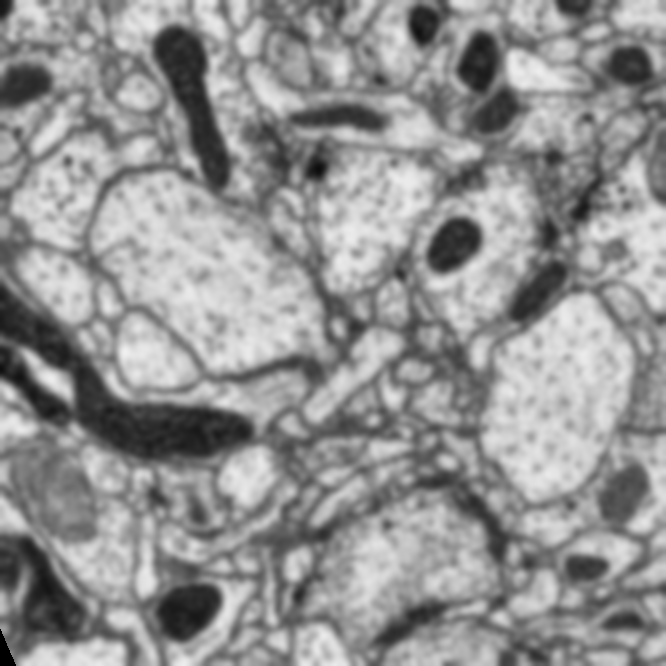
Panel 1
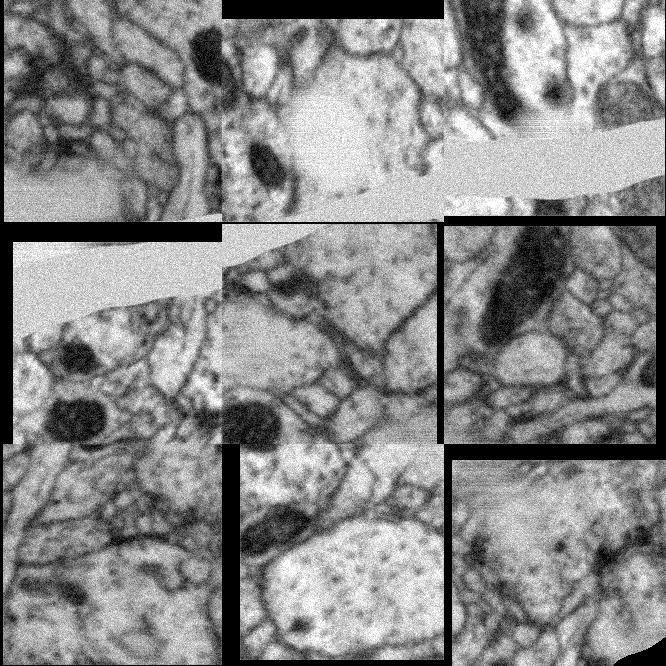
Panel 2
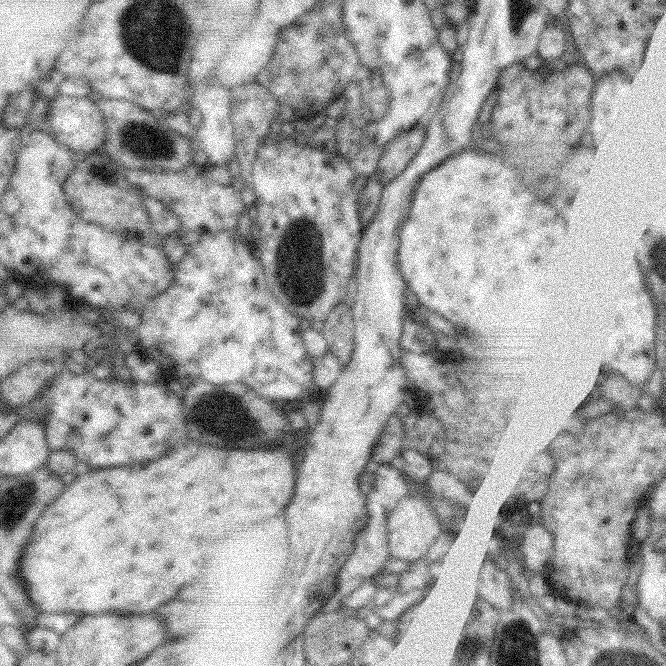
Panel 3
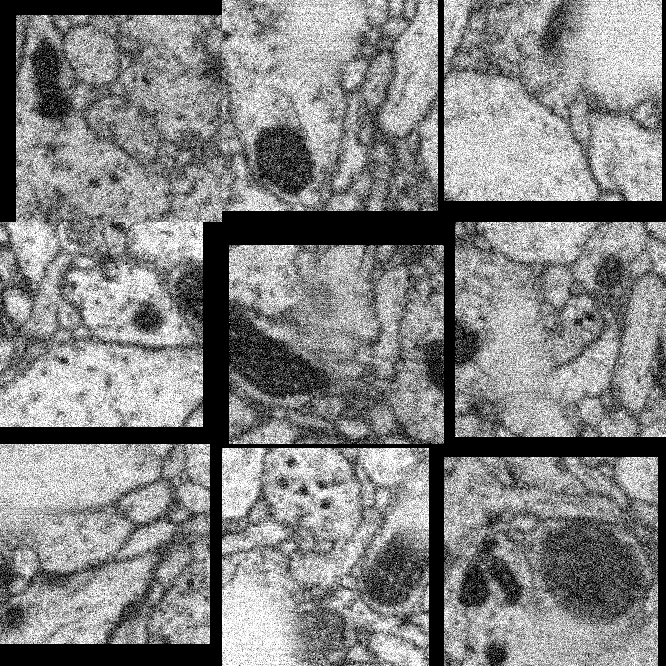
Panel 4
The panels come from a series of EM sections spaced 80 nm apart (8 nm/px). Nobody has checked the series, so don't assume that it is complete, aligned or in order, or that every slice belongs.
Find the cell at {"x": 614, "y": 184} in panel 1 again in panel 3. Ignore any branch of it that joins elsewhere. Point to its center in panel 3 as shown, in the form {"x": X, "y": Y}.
{"x": 401, "y": 37}

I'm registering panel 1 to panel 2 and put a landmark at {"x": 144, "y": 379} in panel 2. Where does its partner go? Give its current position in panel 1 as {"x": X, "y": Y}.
{"x": 422, "y": 101}

